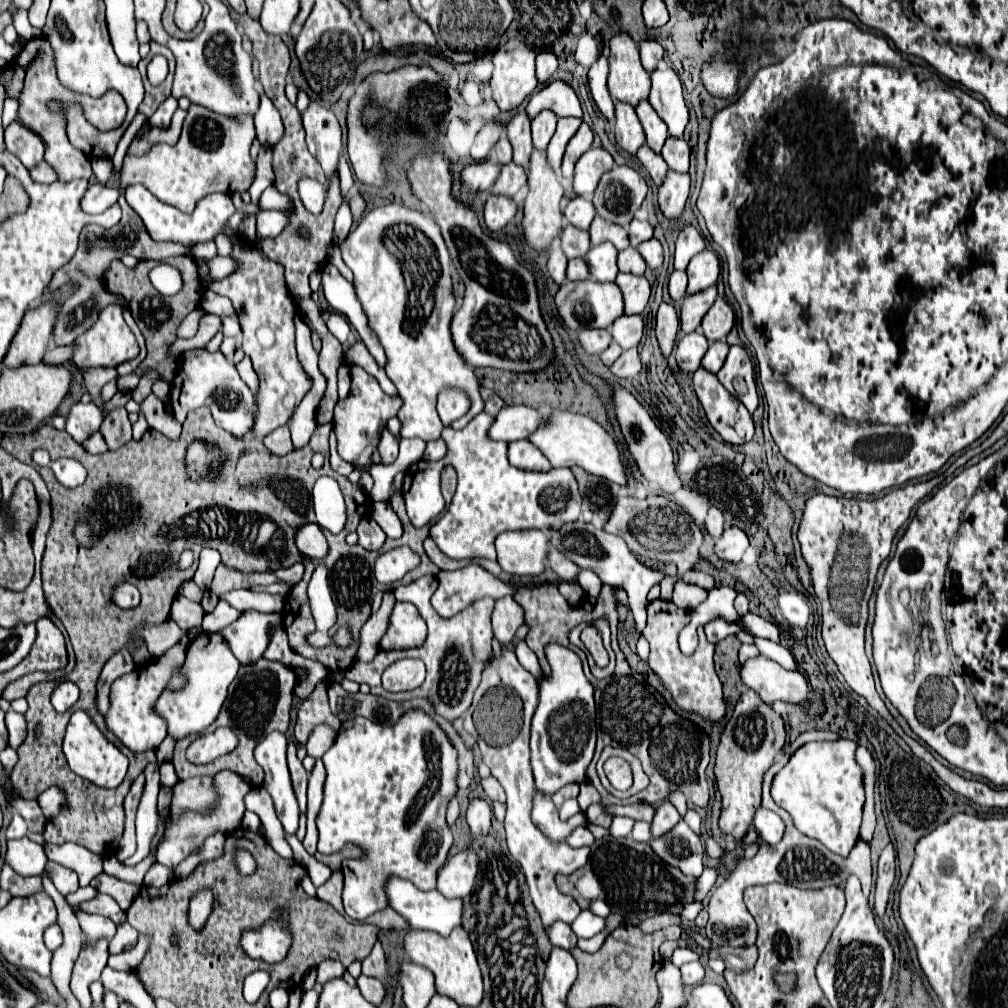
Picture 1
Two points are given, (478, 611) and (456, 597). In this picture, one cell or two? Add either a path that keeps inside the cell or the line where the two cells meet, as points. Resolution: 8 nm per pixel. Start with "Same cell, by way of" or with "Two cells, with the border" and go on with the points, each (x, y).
Two cells, with the border (452, 618), (459, 614), (460, 611), (468, 608), (473, 602), (487, 596), (492, 597)

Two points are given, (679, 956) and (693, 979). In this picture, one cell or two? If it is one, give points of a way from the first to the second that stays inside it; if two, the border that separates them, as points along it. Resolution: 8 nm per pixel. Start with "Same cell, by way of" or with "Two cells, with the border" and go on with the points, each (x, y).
Two cells, with the border (680, 967), (683, 966), (683, 964), (699, 961)

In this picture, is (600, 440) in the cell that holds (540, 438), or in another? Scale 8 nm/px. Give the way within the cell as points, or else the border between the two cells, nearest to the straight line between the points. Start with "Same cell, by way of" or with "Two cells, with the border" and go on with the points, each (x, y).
Same cell, by way of (570, 444)

